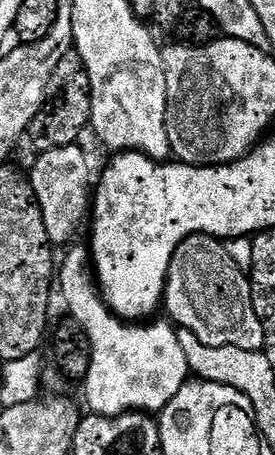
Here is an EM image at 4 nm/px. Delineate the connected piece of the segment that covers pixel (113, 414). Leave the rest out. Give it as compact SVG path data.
M73 245L67 251L65 262L58 270L58 289L65 297L67 313L86 332L92 349L90 372L85 376L82 389L88 401L88 410L102 418L116 418L120 414L133 412L159 412L178 396L178 392L189 381L190 371L186 364L186 352L182 352L182 344L178 344L177 327L171 321L149 321L147 324L125 322L104 303L90 265L90 250L87 245Z

